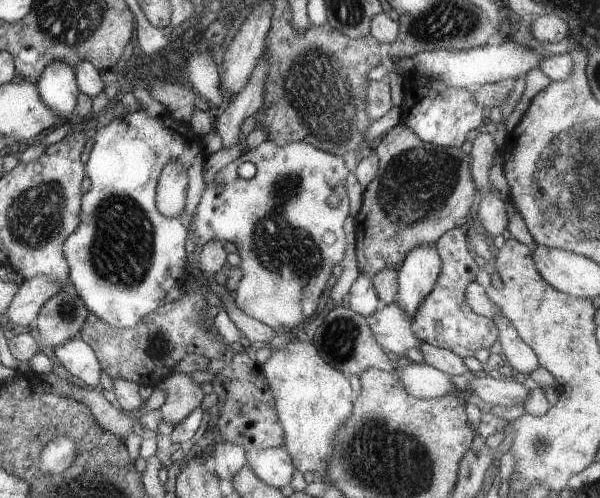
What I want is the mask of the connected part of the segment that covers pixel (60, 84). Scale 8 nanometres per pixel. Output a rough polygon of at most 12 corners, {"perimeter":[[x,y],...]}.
{"perimeter":[[70,65],[44,67],[37,87],[58,115],[75,107],[80,92]]}

